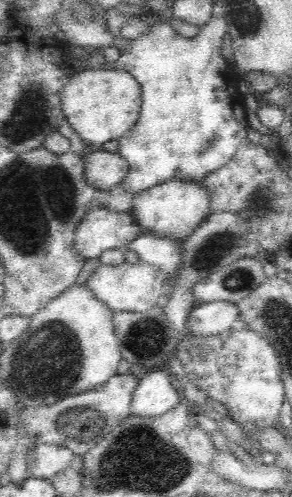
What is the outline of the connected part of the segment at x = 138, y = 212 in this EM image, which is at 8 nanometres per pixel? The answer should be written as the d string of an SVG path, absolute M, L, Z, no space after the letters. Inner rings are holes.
M171 180L135 195L130 213L146 233L181 242L195 231L209 212L210 196L201 183Z

